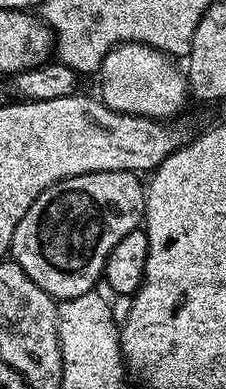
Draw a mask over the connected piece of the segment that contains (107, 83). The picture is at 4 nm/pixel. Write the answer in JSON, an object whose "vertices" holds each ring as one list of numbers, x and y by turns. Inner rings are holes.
{"vertices":[[119,43,102,61,98,72,100,78,100,92,98,98,110,109,121,111,127,115,144,115,147,119,171,120,181,114,184,102,189,102,190,92,188,81,183,70,175,67,173,56,165,55,157,47,145,43]]}

